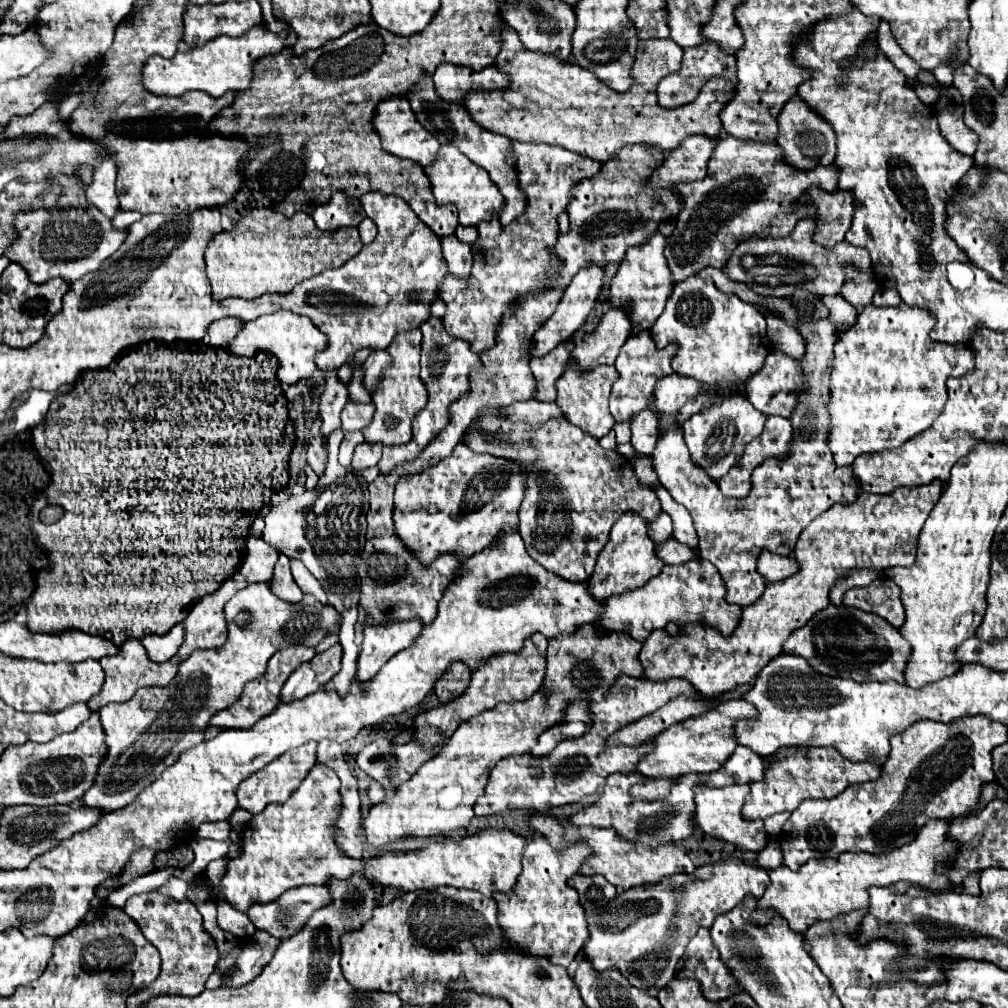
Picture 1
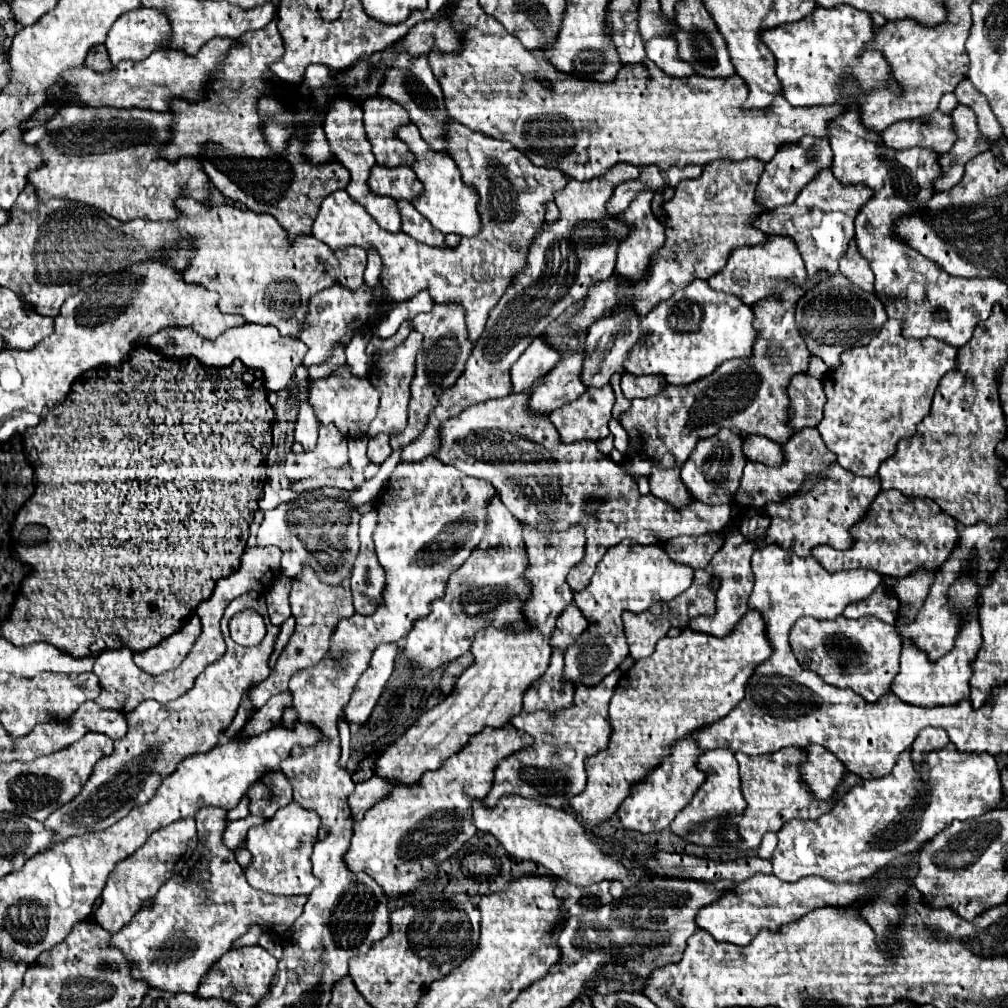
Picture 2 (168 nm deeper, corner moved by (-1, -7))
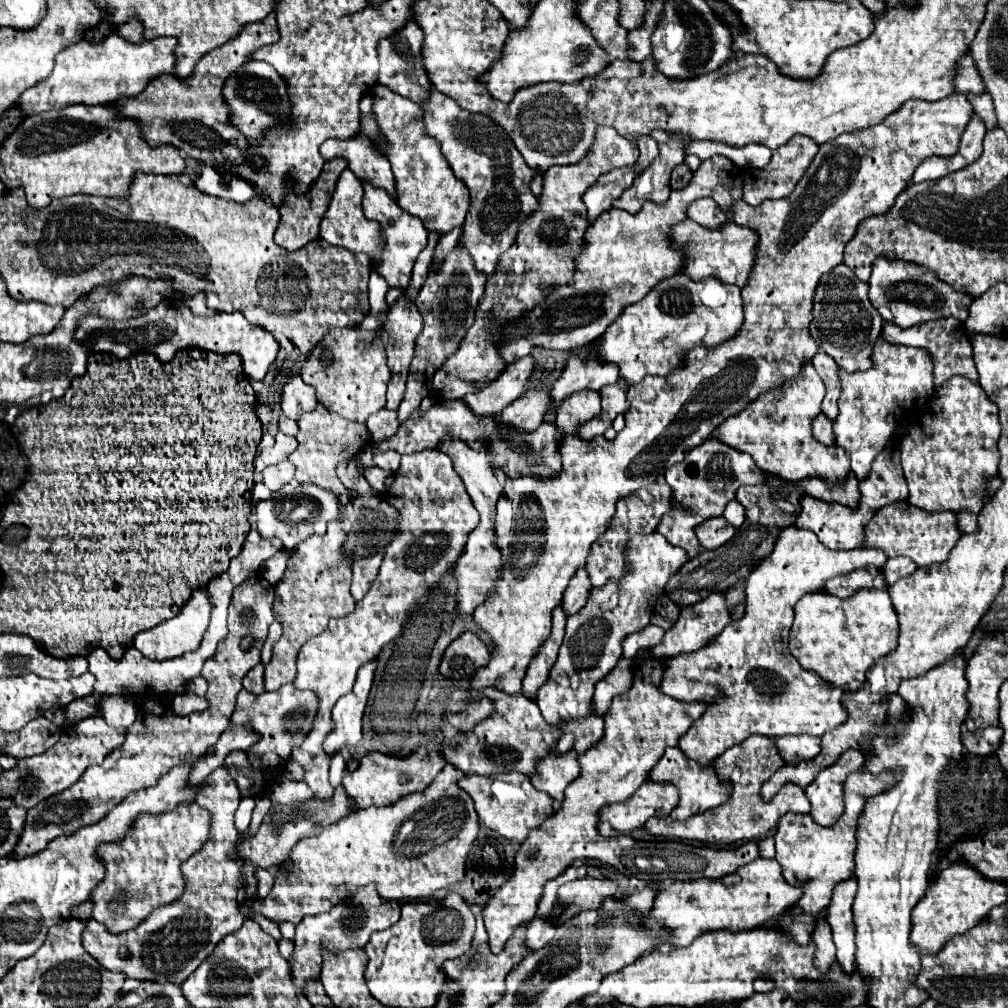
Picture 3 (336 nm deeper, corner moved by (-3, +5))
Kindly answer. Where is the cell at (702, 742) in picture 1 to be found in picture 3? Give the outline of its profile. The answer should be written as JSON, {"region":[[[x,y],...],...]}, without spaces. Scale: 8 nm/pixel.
{"region":[[[644,782],[626,802],[600,808],[600,822],[610,822],[616,832],[630,834],[652,816],[668,816],[676,804],[678,790],[672,784]]]}

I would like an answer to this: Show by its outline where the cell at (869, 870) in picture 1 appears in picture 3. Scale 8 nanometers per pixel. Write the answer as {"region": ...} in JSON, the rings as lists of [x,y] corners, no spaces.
{"region":[[[756,858],[754,862],[742,866],[736,870],[736,874],[710,880],[690,880],[690,882],[672,882],[668,888],[660,888],[654,898],[654,908],[644,918],[644,926],[650,930],[670,928],[672,936],[662,942],[660,946],[676,948],[676,946],[688,946],[696,936],[708,930],[728,930],[728,932],[742,932],[742,930],[754,930],[760,924],[770,922],[772,918],[778,918],[788,910],[798,898],[802,896],[802,888],[790,886],[782,878],[782,868],[776,860]]]}

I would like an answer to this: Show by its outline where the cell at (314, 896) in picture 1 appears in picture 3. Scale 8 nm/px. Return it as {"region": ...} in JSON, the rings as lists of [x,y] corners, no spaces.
{"region":[[[220,766],[200,784],[200,794],[196,794],[196,804],[212,814],[212,838],[204,848],[190,856],[182,864],[186,876],[186,892],[180,900],[156,908],[144,922],[126,934],[110,934],[100,922],[88,918],[82,946],[86,952],[100,962],[106,970],[116,970],[134,980],[152,982],[172,982],[182,984],[214,950],[214,946],[226,936],[236,932],[244,916],[240,914],[236,894],[242,886],[242,862],[230,860],[238,830],[234,828],[234,812],[238,808],[240,796],[230,774]]]}

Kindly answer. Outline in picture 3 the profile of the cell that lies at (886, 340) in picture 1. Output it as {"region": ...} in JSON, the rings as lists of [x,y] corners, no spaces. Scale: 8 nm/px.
{"region":[[[878,338],[874,346],[874,366],[866,372],[848,374],[840,370],[842,380],[842,396],[838,400],[840,414],[834,420],[834,434],[836,444],[844,446],[846,454],[852,460],[852,472],[858,480],[864,480],[870,472],[872,460],[884,450],[890,442],[892,432],[896,430],[898,420],[904,412],[922,406],[932,394],[932,358],[926,350],[908,348],[908,346],[894,346],[888,344],[884,338]]]}

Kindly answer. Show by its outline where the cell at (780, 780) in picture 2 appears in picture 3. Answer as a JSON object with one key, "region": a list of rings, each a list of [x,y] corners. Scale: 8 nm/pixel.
{"region":[[[752,736],[752,738],[744,740],[742,744],[728,748],[714,764],[716,764],[716,774],[719,780],[732,784],[732,793],[728,802],[724,802],[712,810],[706,810],[702,814],[696,814],[688,820],[682,820],[682,822],[670,818],[670,816],[650,818],[648,824],[644,824],[648,834],[674,836],[674,838],[696,840],[696,842],[706,842],[706,844],[734,844],[734,842],[746,842],[746,840],[768,834],[770,830],[776,828],[780,816],[784,816],[786,812],[808,812],[810,810],[810,802],[808,802],[804,790],[798,788],[796,784],[782,786],[782,790],[770,802],[762,802],[762,798],[760,798],[762,780],[771,777],[774,770],[784,764],[774,742],[766,736]]]}

